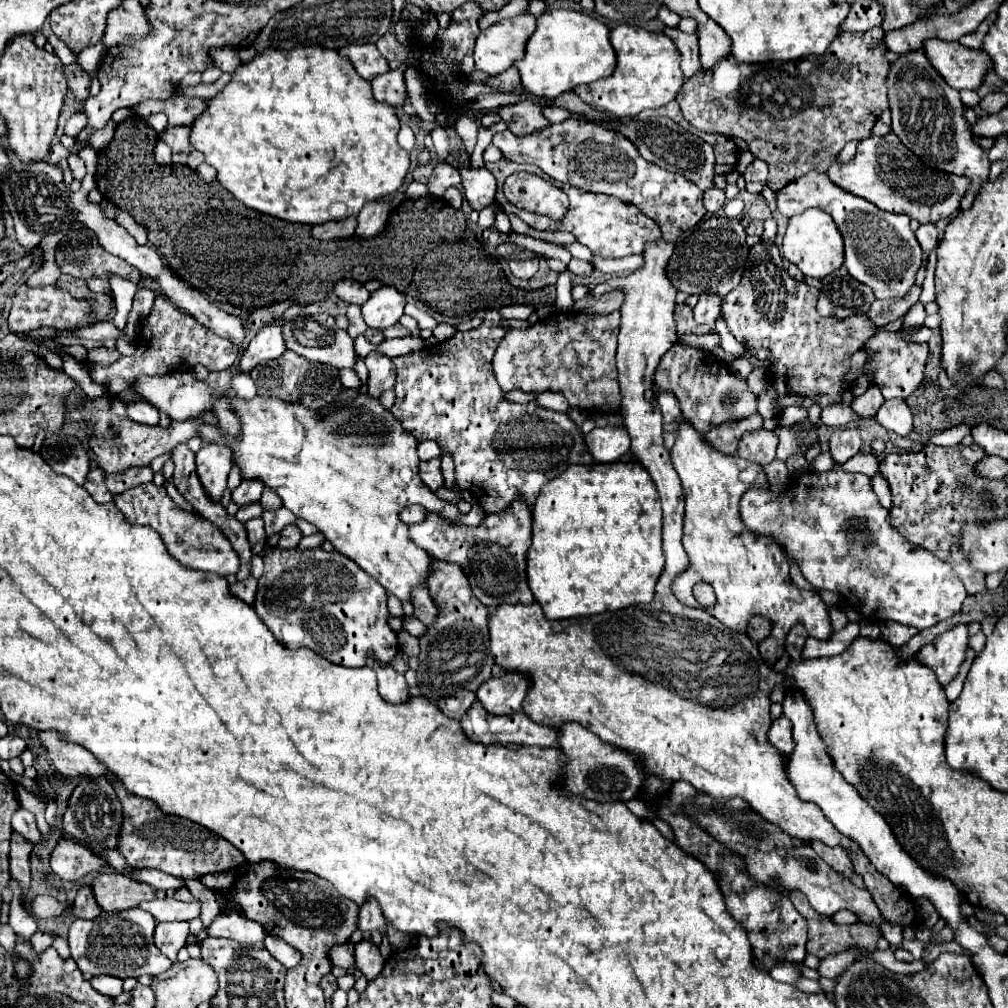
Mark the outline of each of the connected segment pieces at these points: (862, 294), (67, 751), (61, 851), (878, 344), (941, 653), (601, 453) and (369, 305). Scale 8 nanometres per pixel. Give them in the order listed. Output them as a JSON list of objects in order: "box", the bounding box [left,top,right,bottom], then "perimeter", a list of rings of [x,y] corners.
[{"box":[818,267,876,317],"perimeter":[[[840,267],[822,281],[818,313],[834,317],[864,315],[868,313],[874,299],[876,297],[870,287],[858,283],[844,267]]]},{"box":[38,731,106,777],"perimeter":[[[38,731],[38,739],[42,747],[46,749],[48,759],[56,767],[60,775],[66,777],[82,777],[92,775],[100,777],[106,773],[106,767],[96,763],[96,757],[92,757],[84,747],[76,743],[62,741],[56,731]]]},{"box":[50,837,114,881],"perimeter":[[[66,837],[58,839],[50,855],[50,867],[60,879],[66,879],[66,881],[82,879],[92,871],[100,871],[100,873],[114,871],[114,867],[104,863],[102,859],[96,859],[96,855],[90,853],[82,843]]]},{"box":[866,331,928,399],"perimeter":[[[896,331],[896,333],[878,333],[866,343],[866,353],[870,359],[868,371],[876,373],[876,385],[880,387],[884,399],[906,399],[910,393],[914,393],[922,379],[924,379],[924,367],[928,361],[928,345],[926,343],[910,343],[902,337],[914,333],[914,331]]]},{"box":[918,625,968,687],"perimeter":[[[956,625],[954,629],[938,635],[932,643],[924,645],[918,651],[918,661],[930,667],[936,673],[940,685],[946,687],[956,677],[966,647],[968,647],[968,627]]]},{"box":[584,427,630,463],"perimeter":[[[594,427],[584,435],[584,447],[598,463],[614,463],[630,449],[630,437],[624,427]]]},{"box":[362,285,406,329],"perimeter":[[[382,285],[380,289],[370,293],[370,299],[366,303],[362,303],[362,315],[368,327],[386,329],[400,319],[404,305],[406,299],[400,291],[396,291],[396,287]]]}]

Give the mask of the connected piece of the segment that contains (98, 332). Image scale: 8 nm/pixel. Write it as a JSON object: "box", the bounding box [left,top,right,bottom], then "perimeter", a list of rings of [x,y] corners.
{"box":[74,321,122,341],"perimeter":[[[100,321],[96,325],[90,327],[82,327],[78,331],[74,331],[76,337],[80,339],[92,339],[92,341],[104,341],[104,339],[116,339],[122,336],[122,331],[116,329],[116,325],[112,321]]]}

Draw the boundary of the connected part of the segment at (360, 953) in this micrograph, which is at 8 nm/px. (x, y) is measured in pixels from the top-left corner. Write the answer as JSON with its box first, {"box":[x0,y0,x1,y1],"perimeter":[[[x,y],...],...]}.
{"box":[354,939,384,981],"perimeter":[[[364,939],[364,941],[360,941],[360,943],[356,945],[354,961],[356,961],[354,967],[356,967],[368,981],[372,981],[374,977],[378,977],[380,971],[382,971],[382,967],[384,967],[384,959],[382,959],[378,947],[376,947],[372,941],[368,941],[368,939]]]}

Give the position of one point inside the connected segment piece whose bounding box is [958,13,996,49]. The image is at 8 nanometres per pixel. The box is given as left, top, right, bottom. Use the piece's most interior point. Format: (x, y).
(974, 39)

